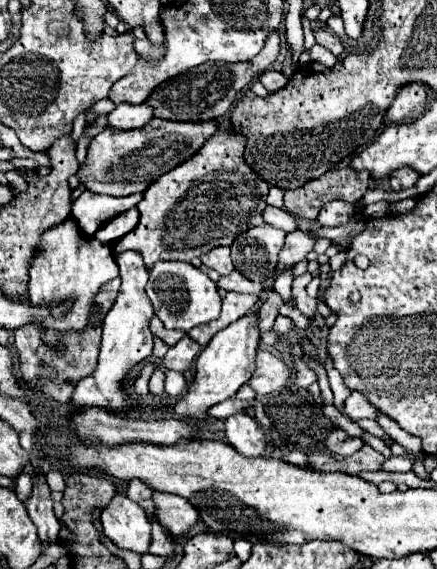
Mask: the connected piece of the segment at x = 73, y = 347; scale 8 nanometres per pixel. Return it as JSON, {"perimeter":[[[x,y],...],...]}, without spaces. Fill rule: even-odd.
{"perimeter":[[[29,324],[23,326],[17,332],[17,354],[19,354],[19,362],[21,362],[21,372],[23,372],[23,380],[29,382],[29,388],[33,390],[33,396],[39,398],[53,398],[61,404],[67,404],[71,400],[71,394],[75,390],[75,384],[81,378],[87,378],[91,374],[91,370],[95,370],[97,366],[97,356],[99,356],[99,346],[101,346],[101,330],[103,324],[95,324],[89,326],[87,332],[83,334],[69,334],[65,336],[65,346],[67,346],[67,354],[57,356],[51,354],[51,350],[47,350],[47,346],[43,346],[41,338],[39,338],[39,326]]]}

